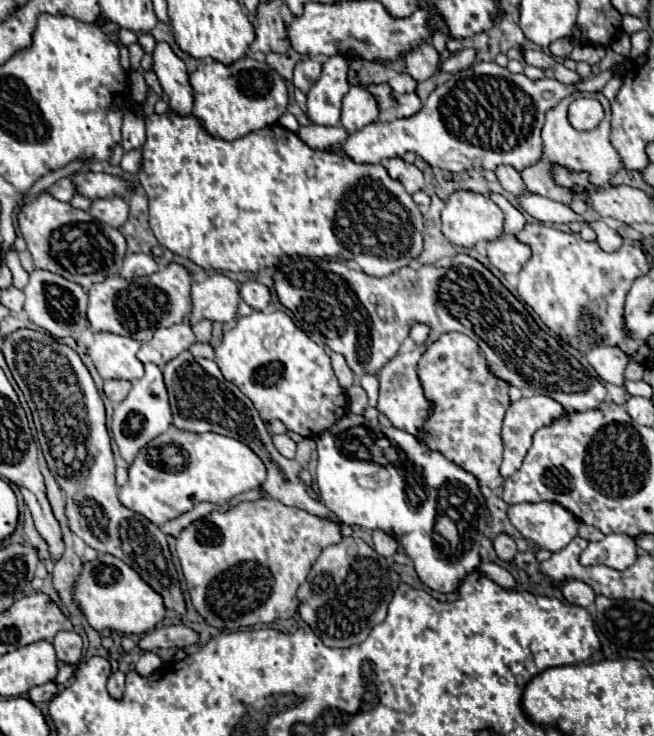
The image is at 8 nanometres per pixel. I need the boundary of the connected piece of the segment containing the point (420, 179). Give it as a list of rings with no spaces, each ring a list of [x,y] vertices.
[[[390,158],[386,162],[386,170],[390,172],[392,178],[396,178],[396,180],[400,180],[404,184],[408,194],[414,194],[414,192],[424,188],[424,176],[414,164],[406,164],[400,158]]]

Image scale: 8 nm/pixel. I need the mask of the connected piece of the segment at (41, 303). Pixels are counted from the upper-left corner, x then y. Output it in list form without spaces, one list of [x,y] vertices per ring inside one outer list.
[[[34,270],[30,274],[30,280],[24,288],[26,302],[24,310],[30,316],[30,320],[44,328],[52,338],[80,338],[86,330],[90,330],[88,320],[86,320],[86,308],[88,308],[88,294],[84,288],[76,282],[70,282],[58,274],[52,274],[48,270]]]

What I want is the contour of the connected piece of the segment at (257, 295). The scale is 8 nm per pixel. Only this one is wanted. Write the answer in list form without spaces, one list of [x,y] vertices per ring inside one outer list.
[[[244,282],[240,286],[240,294],[246,304],[250,304],[254,310],[266,310],[270,304],[270,288],[260,282]]]

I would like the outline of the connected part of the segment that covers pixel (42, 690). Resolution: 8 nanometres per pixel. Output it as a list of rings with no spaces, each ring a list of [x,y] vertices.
[[[46,682],[46,684],[42,684],[42,686],[38,686],[38,688],[32,688],[32,690],[30,690],[30,700],[32,700],[34,704],[50,702],[50,700],[54,698],[54,694],[56,694],[56,692],[58,692],[56,682]]]

